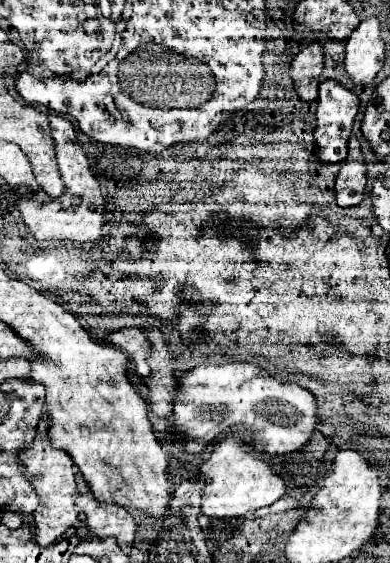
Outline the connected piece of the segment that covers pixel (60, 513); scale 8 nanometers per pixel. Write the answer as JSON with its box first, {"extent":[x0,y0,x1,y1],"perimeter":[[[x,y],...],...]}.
{"extent":[19,415,77,545],"perimeter":[[[47,415],[37,425],[37,437],[35,437],[33,445],[29,449],[23,449],[19,459],[25,465],[29,479],[35,487],[35,493],[39,497],[39,507],[33,513],[35,525],[37,525],[37,537],[35,539],[41,545],[55,543],[77,521],[77,511],[75,511],[77,483],[75,483],[75,471],[73,471],[71,457],[65,451],[53,449],[49,445],[49,417]]]}

